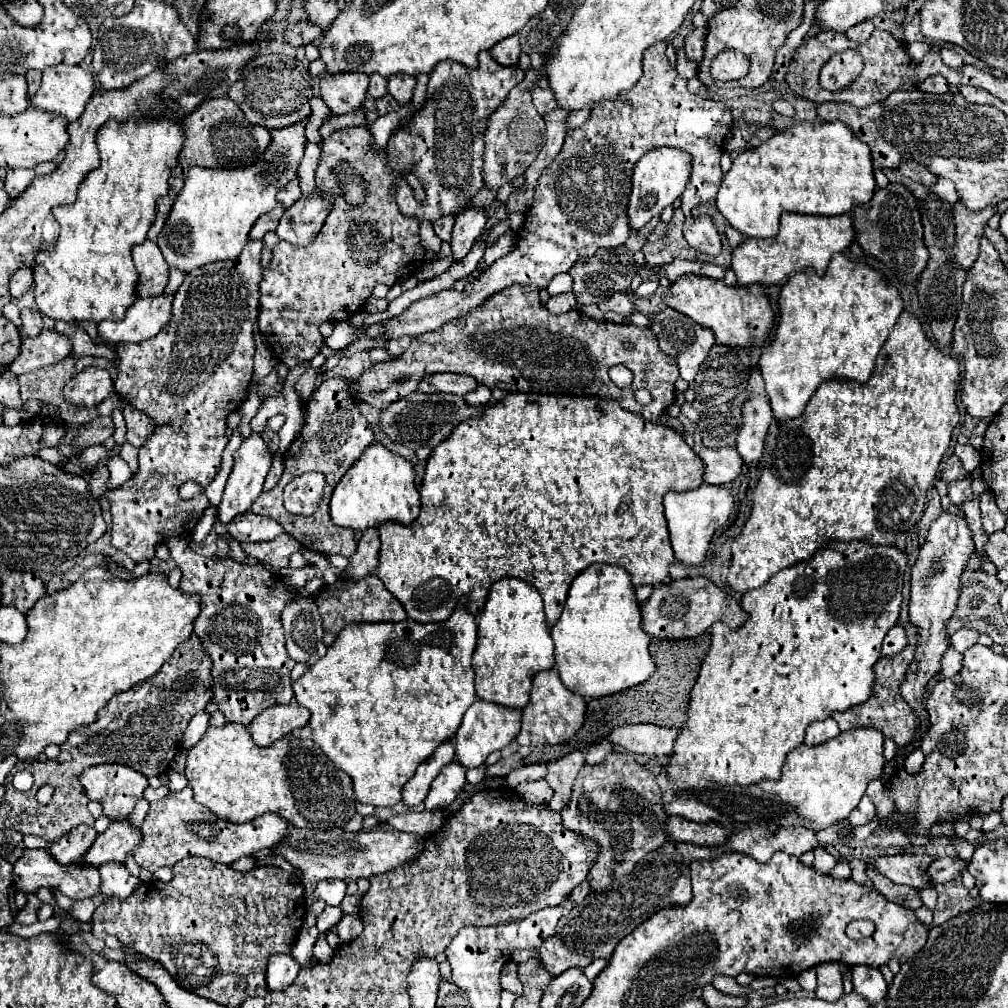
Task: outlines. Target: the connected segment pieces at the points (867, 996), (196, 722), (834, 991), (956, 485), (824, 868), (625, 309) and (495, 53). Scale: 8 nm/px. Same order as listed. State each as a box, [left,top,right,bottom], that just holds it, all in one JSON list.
[[852,967,888,1005],[182,711,210,749],[816,963,846,1001],[948,479,973,505],[814,847,836,873],[600,293,632,317],[490,35,520,65]]

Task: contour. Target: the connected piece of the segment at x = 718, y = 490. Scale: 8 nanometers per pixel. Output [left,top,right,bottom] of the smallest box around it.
[664,483,734,565]

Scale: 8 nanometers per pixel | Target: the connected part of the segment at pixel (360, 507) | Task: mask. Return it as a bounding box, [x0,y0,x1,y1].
[330,441,420,533]

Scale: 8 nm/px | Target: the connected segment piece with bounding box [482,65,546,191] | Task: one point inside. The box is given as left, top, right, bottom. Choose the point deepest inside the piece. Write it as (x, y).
(515, 132)

